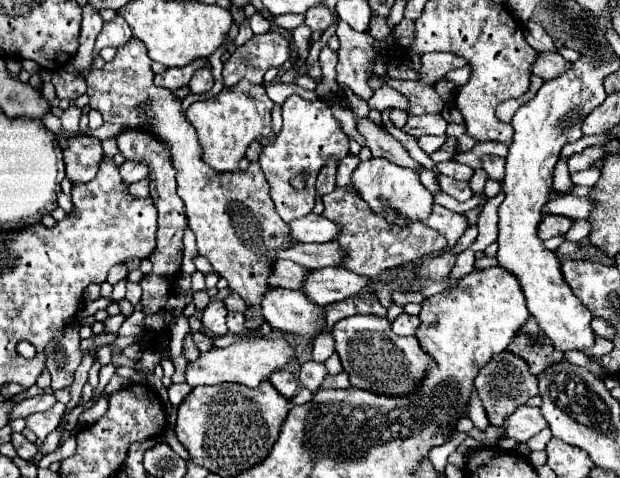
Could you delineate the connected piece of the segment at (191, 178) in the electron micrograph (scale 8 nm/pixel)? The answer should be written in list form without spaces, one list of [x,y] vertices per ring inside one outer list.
[[[135,38],[121,46],[117,56],[111,62],[105,62],[101,70],[93,68],[87,72],[85,82],[89,106],[105,120],[99,130],[91,130],[91,136],[105,140],[127,128],[145,128],[171,144],[173,166],[177,170],[177,192],[185,202],[185,214],[189,228],[197,236],[199,254],[205,256],[213,270],[229,282],[229,290],[245,300],[245,328],[253,332],[265,322],[261,314],[261,294],[273,286],[269,284],[269,266],[277,262],[277,250],[281,246],[293,246],[295,240],[289,238],[289,226],[273,206],[263,170],[257,164],[249,164],[245,172],[213,172],[211,166],[201,160],[195,128],[181,112],[181,102],[171,90],[157,88],[153,76],[145,44]]]

